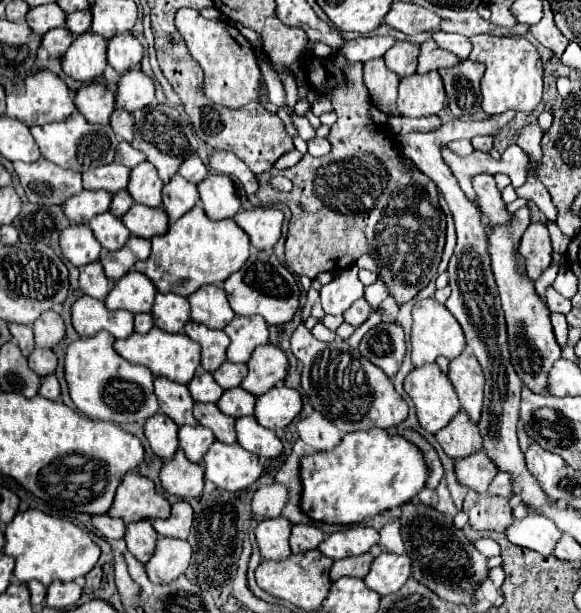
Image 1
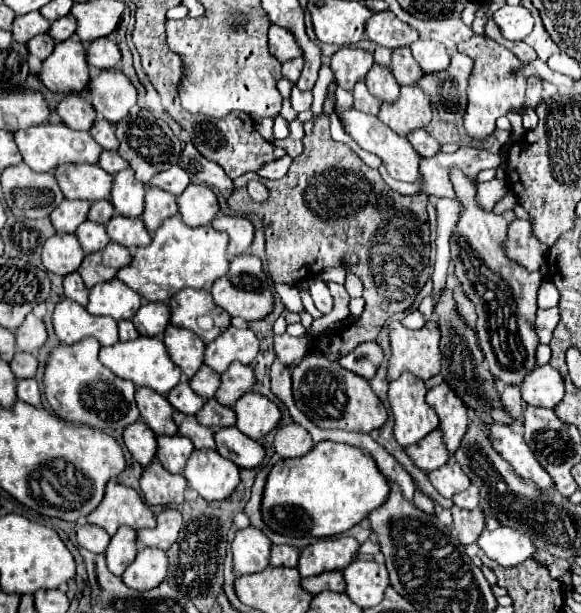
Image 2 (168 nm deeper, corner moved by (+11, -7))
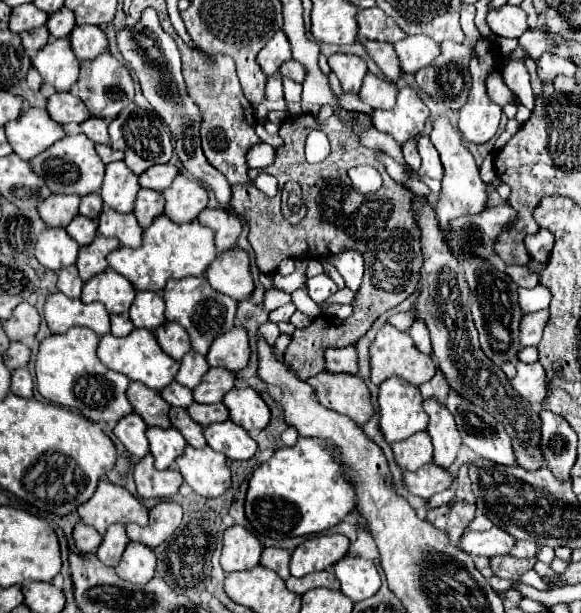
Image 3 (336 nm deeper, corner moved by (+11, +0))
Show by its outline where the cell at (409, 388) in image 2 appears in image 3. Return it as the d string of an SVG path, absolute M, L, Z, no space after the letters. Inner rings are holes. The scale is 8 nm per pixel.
M388 378L380 384L378 416L380 432L388 444L400 442L420 430L426 430L428 424L420 390L398 378Z

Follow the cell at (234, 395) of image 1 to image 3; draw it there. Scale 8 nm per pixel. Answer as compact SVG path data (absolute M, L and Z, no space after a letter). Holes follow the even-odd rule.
M216 402L216 404L190 404L188 406L188 414L192 416L194 422L198 422L200 426L210 426L214 422L224 422L228 420L228 408L222 404L222 402Z

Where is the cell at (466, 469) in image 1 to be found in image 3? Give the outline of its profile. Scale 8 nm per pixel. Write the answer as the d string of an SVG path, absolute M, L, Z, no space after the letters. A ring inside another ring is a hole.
M430 462L416 472L404 472L402 482L404 482L404 486L408 488L410 494L428 500L436 492L442 492L442 490L450 488L454 478L448 470L438 468L434 462Z

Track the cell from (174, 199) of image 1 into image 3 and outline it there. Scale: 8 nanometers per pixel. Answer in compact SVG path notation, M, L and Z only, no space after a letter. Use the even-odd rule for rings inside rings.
M140 190L134 204L134 216L142 228L148 228L164 212L164 198L156 190Z

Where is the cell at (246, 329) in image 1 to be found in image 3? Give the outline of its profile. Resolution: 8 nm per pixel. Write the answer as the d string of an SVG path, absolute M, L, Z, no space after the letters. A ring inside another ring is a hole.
M236 326L212 342L206 354L206 362L210 366L220 366L220 368L230 368L232 372L240 372L248 364L248 356L250 356L248 334L244 328Z

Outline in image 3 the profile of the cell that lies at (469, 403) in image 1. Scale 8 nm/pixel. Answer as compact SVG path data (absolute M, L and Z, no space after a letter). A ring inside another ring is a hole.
M424 400L424 412L430 418L426 432L432 438L434 464L440 468L450 468L462 446L454 416L448 412L446 406L440 406L436 400Z

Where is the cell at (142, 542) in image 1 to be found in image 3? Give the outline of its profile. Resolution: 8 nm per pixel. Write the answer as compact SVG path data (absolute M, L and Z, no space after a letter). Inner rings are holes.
M112 524L108 526L106 534L102 536L102 544L96 550L96 556L100 558L100 562L108 564L108 566L116 566L124 554L124 548L128 544L128 536L122 524Z

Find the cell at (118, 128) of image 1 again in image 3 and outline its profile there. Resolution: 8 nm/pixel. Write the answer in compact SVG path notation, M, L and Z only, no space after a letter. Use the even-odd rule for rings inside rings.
M90 118L86 122L80 124L82 132L92 140L92 142L98 142L98 144L110 144L110 138L108 138L108 124L100 118Z

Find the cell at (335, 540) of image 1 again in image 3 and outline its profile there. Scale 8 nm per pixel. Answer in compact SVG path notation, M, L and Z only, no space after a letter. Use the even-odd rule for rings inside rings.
M318 534L306 538L290 558L290 574L294 578L306 576L310 572L328 570L348 552L348 538L342 534Z

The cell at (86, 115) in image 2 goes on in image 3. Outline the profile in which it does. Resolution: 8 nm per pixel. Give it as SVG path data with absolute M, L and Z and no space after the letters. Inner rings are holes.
M56 92L48 98L46 110L50 114L50 118L58 124L70 124L70 122L84 122L90 118L88 108L84 106L84 102L70 92Z

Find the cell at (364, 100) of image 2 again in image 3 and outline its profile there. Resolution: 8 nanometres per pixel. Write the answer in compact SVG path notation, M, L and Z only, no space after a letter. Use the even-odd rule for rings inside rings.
M340 94L338 96L338 102L340 102L342 108L346 108L350 112L362 112L362 114L370 114L372 112L370 106L366 106L366 104L360 102L358 94Z

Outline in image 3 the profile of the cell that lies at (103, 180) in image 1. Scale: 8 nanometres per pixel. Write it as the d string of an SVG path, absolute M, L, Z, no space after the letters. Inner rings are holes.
M66 134L62 140L52 144L52 148L40 152L40 156L34 156L30 164L32 170L44 178L50 192L54 194L88 196L100 190L104 178L104 164L94 152L94 142L88 140L84 134Z

